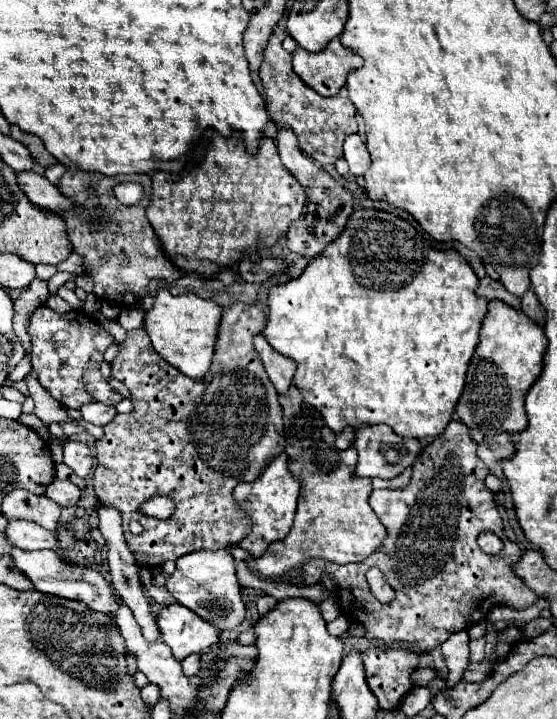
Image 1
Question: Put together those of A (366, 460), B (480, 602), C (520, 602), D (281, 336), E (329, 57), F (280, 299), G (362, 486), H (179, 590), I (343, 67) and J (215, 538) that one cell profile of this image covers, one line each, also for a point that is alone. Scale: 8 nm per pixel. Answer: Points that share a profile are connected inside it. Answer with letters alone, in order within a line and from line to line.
A
B C
D F
E I
G
H
J

